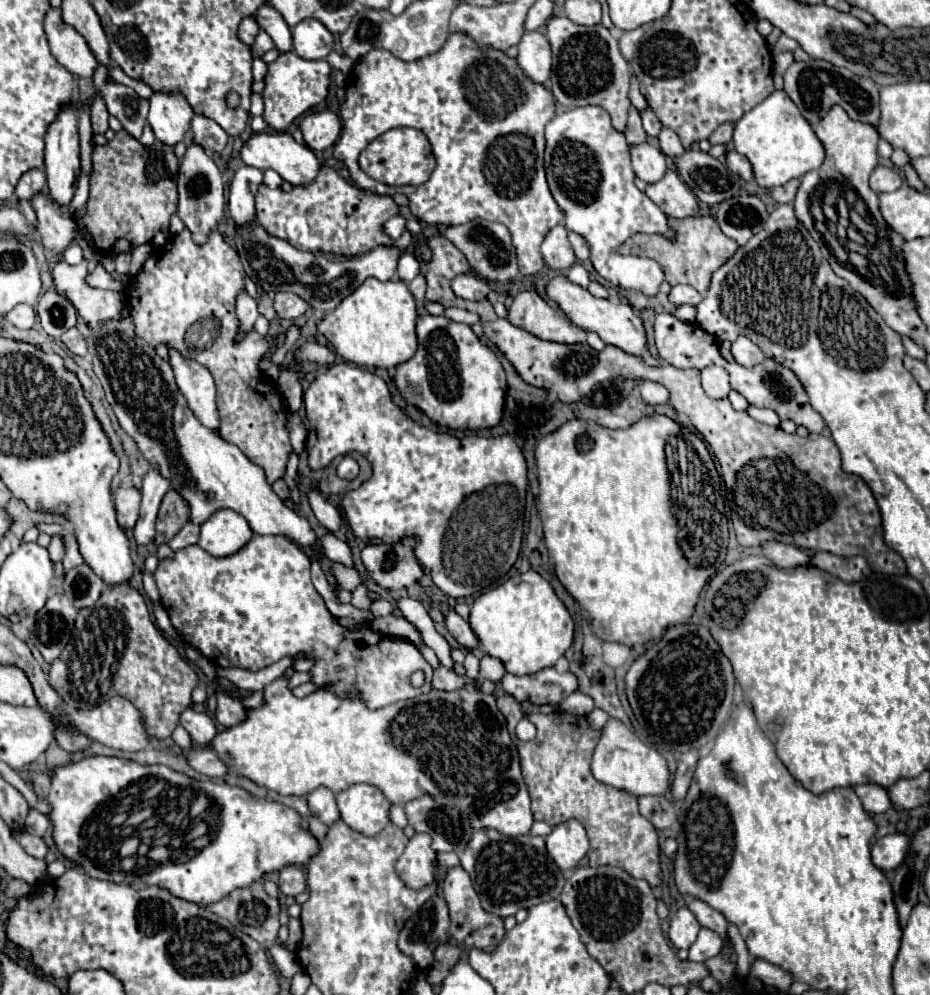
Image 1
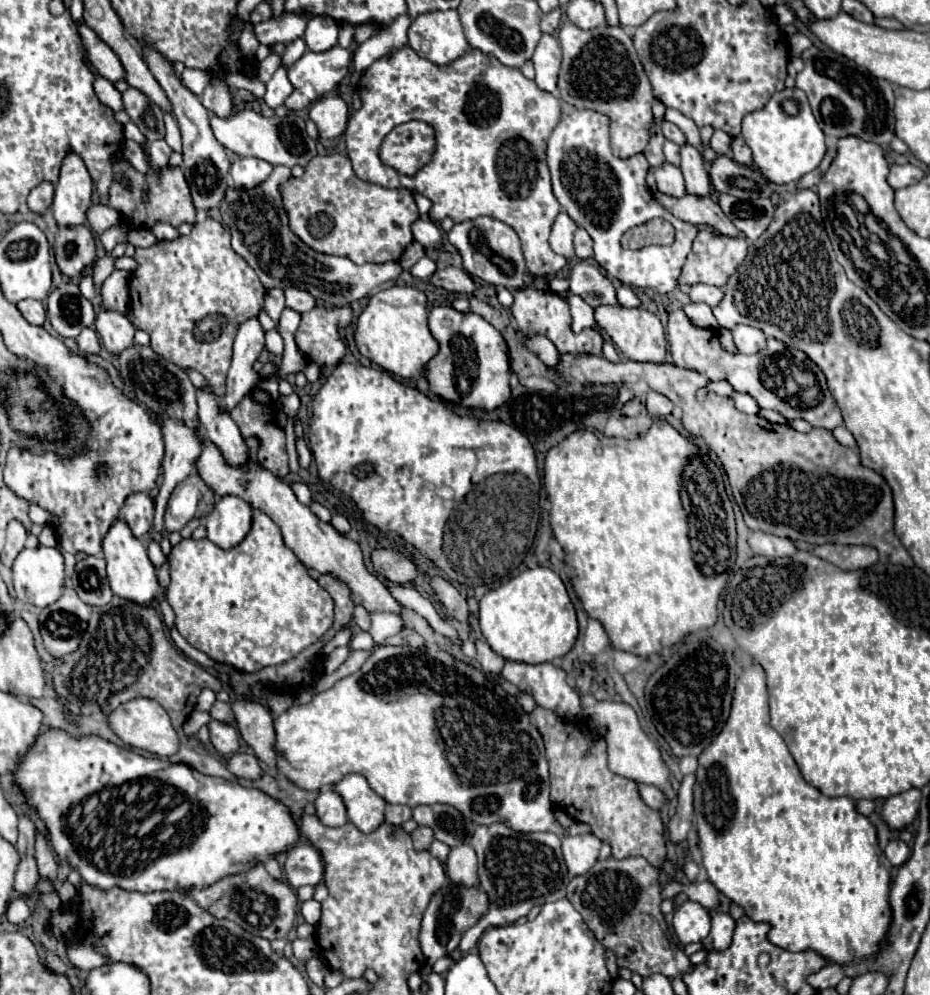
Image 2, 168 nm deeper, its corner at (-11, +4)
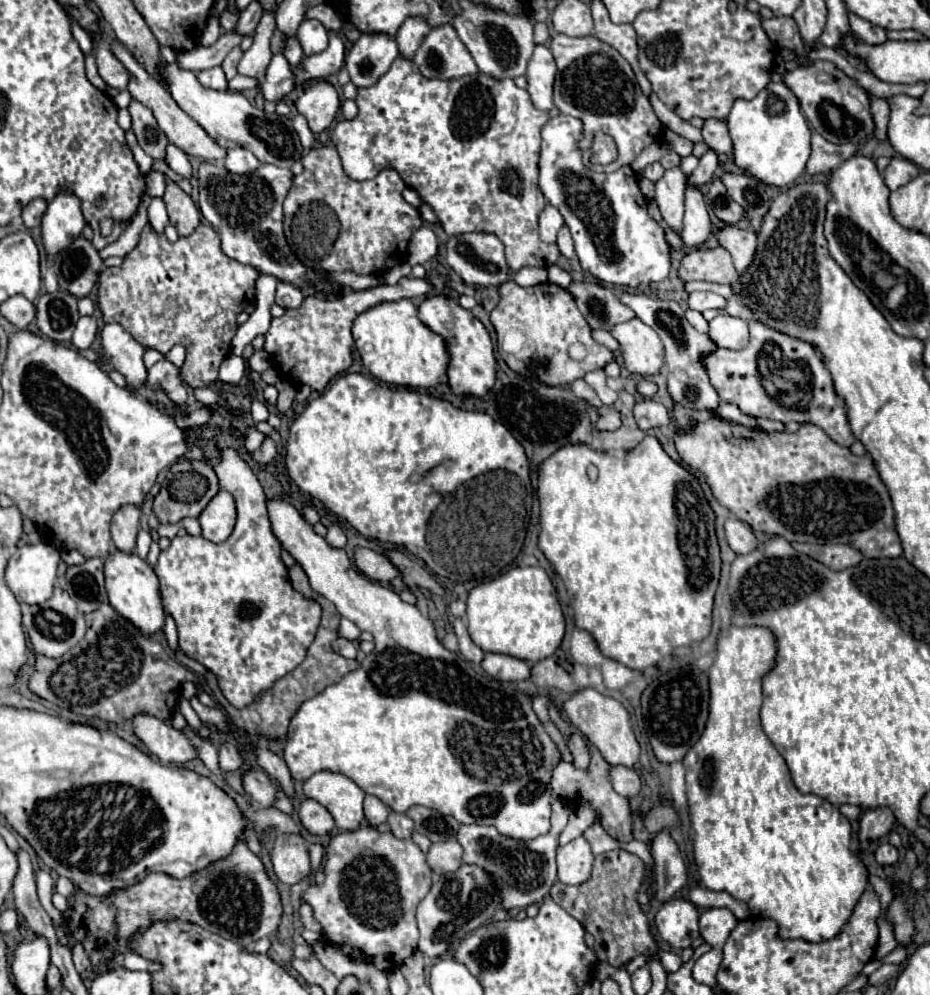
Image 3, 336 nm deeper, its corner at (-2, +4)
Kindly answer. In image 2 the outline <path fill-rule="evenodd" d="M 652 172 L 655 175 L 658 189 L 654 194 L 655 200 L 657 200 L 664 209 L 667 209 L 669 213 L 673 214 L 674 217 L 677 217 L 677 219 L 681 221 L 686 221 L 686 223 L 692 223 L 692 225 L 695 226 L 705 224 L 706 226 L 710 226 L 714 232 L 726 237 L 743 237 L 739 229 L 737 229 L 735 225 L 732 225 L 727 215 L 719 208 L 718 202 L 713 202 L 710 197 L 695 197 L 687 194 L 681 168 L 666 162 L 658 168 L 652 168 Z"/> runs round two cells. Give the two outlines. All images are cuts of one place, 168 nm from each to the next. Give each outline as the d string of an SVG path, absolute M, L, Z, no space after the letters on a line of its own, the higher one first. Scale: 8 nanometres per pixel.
M666 162L658 168L652 168L660 193L671 197L684 197L687 194L681 168Z
M660 193L654 194L655 200L667 209L674 217L692 225L705 224L718 234L732 238L742 238L739 229L732 225L730 219L719 208L718 202L713 202L710 197L695 197L685 194L684 197L671 197Z

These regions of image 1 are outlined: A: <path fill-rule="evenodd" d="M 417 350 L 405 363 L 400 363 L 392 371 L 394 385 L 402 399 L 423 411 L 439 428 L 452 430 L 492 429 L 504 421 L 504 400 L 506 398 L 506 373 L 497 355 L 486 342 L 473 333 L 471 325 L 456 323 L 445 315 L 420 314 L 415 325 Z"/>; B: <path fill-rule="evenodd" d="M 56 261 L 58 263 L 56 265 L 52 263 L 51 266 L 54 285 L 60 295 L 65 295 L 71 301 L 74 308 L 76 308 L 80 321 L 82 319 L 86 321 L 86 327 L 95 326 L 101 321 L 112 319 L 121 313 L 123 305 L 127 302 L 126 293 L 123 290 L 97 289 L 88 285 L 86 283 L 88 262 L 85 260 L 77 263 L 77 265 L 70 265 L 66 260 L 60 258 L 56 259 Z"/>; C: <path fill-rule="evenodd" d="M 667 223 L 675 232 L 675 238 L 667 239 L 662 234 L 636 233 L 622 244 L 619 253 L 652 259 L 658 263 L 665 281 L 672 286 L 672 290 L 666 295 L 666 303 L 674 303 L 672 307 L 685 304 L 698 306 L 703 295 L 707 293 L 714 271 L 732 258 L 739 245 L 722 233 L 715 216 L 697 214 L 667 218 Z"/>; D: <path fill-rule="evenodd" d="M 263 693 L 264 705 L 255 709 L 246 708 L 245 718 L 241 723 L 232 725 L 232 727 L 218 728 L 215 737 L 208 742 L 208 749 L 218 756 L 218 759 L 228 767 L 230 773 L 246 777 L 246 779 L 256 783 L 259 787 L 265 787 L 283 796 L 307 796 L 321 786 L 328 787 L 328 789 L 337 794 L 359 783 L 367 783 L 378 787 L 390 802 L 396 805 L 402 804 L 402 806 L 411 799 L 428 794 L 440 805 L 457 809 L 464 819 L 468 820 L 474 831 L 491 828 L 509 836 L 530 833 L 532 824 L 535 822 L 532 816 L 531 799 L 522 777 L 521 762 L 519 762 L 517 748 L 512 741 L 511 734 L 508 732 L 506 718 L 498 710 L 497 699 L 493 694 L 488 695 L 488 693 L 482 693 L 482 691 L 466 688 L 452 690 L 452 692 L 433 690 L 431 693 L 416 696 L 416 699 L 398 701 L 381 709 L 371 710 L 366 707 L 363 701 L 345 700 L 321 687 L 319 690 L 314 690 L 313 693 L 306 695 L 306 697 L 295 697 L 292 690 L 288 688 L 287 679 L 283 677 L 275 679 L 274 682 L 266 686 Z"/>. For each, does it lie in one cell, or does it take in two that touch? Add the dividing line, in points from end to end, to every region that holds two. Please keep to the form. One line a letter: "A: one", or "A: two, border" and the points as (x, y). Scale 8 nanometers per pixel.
A: one
B: one
C: two, border (672, 286), (678, 283), (690, 284), (702, 295)
D: one

